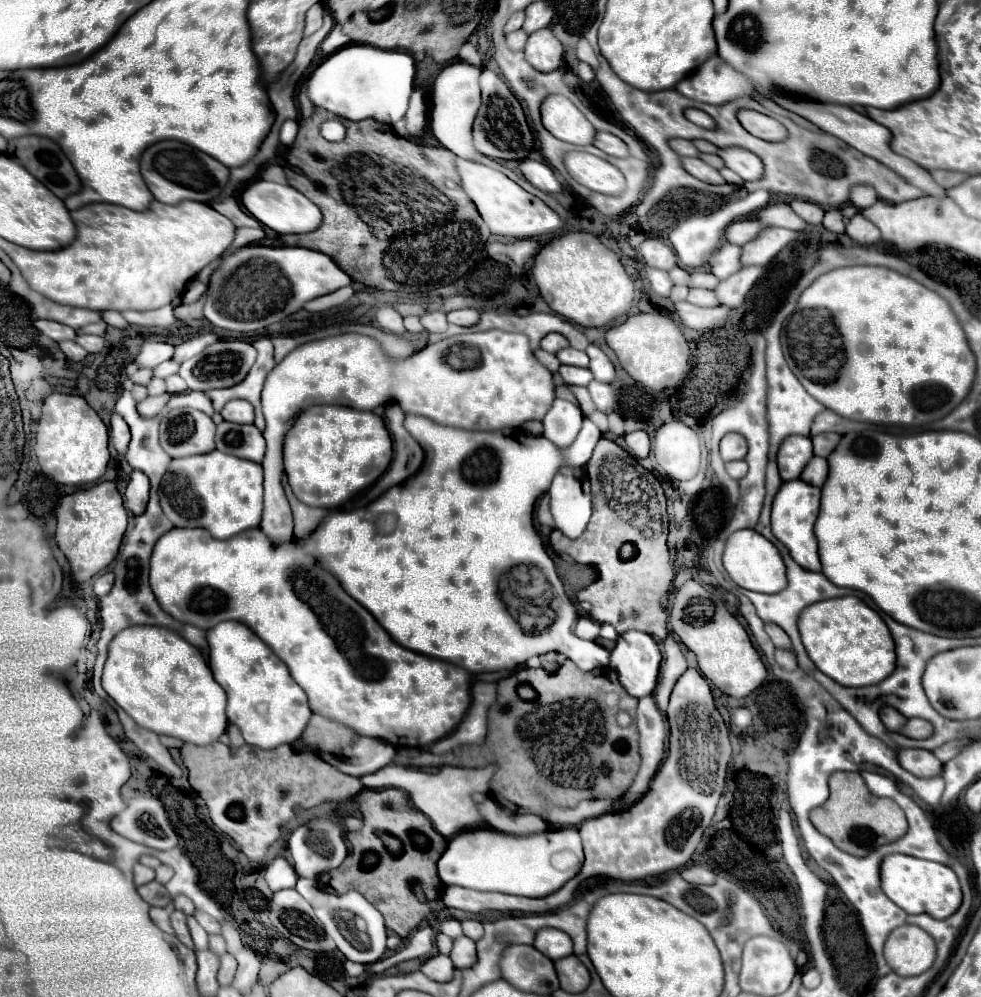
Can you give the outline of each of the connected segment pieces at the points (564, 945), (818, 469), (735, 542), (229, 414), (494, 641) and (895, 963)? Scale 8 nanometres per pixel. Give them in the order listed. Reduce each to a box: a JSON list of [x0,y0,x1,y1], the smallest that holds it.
[[534,929,572,961],[802,457,828,487],[722,529,786,593],[220,401,254,423],[302,415,602,673],[884,925,936,977]]

